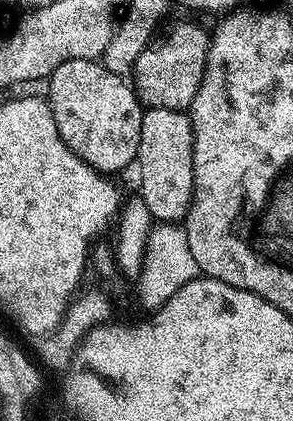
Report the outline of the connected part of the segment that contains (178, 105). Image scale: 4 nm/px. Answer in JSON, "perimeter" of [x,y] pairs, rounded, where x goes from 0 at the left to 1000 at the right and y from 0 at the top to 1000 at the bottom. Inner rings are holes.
{"perimeter":[[[614,52],[573,83],[536,88],[471,133],[444,178],[464,230],[505,257],[638,264],[689,200],[717,81],[669,52]]]}

